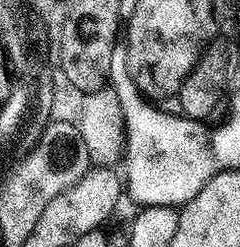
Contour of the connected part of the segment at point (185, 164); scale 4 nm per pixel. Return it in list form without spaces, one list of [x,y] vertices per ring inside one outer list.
[[[117,46],[110,54],[108,84],[117,92],[124,115],[126,162],[128,160],[127,191],[141,206],[183,206],[208,181],[208,124],[190,120],[175,111],[163,112],[163,107],[146,102],[146,97],[130,78],[128,54]]]

